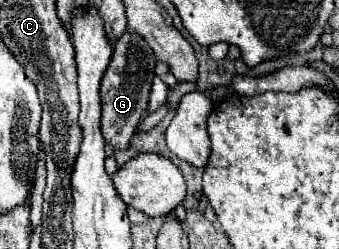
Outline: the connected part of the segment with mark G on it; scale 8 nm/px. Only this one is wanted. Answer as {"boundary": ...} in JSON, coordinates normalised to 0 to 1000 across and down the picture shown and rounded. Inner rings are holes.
{"boundary":[[[366,133],[336,173],[330,245],[301,309],[295,341],[295,406],[301,406],[301,542],[313,550],[313,582],[330,582],[342,606],[372,606],[383,558],[395,550],[413,478],[437,430],[437,373],[454,317],[460,229],[431,181],[431,165],[401,133]]]}

